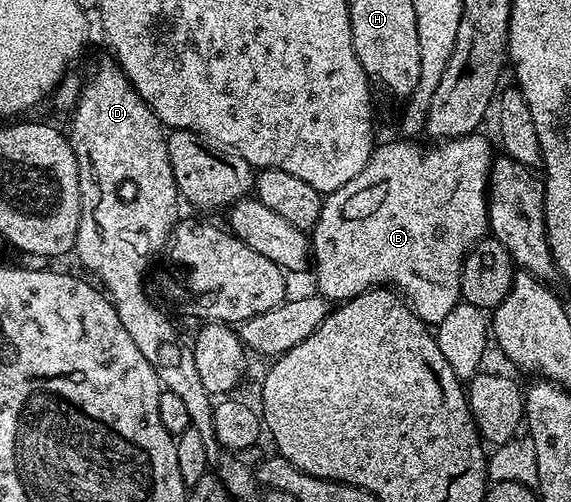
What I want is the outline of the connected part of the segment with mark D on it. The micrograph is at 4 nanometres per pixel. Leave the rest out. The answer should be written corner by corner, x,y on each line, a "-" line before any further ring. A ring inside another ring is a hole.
106,59
96,62
87,80
85,76
79,100
70,113
69,139
77,158
81,194
81,218
73,252
105,289
117,310
117,318
121,318
121,326
133,338
137,350
145,354
145,362
153,366
160,385
183,399
191,427
201,434
207,463
215,466
221,453
217,430
213,430
215,404
201,383
201,374
197,374
193,347
183,341
174,322
167,320
166,314
151,301
143,285
155,255
166,249
171,231
181,219
181,197
169,162
167,132
141,94
137,94
122,66
114,59
-
123,184
135,187
131,200
119,197

